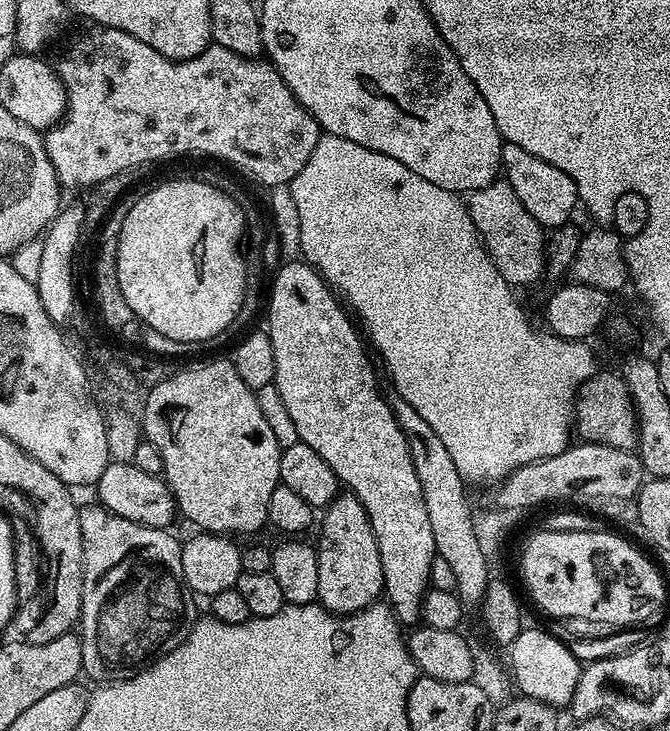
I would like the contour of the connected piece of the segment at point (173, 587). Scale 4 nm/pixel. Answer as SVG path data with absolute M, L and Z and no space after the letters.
M99 506L81 507L80 521L84 543L84 589L78 621L84 663L82 672L85 677L100 680L96 682L127 680L161 654L173 652L192 631L194 615L182 574L182 544L171 536L171 531L135 524Z

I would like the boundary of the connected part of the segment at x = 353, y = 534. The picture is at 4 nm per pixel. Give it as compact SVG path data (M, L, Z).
M351 494L337 495L336 499L323 509L324 521L320 524L320 546L318 545L318 603L326 612L335 612L338 616L350 616L353 612L361 612L368 605L377 603L384 591L384 575L382 574L382 558L378 550L378 542L374 538L374 530L368 521L362 502Z

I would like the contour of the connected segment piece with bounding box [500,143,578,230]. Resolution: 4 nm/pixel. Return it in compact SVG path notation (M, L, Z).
M510 143L501 147L500 167L503 179L508 181L527 213L536 219L543 229L561 228L573 219L572 211L576 208L578 197L570 174L562 174L558 166L550 166L550 162L538 158L538 154L530 154L530 150L522 150L522 146Z

